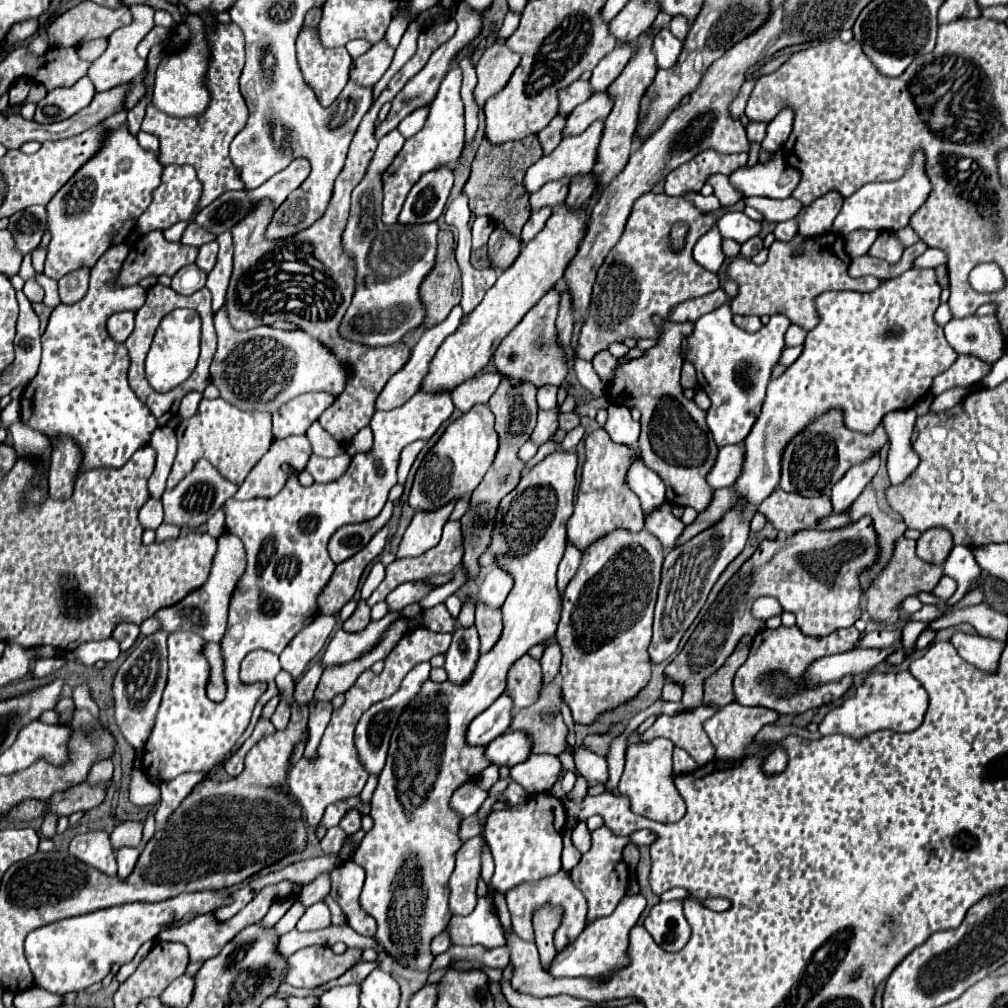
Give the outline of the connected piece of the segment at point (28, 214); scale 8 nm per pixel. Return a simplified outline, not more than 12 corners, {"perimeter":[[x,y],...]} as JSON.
{"perimeter":[[41,205],[9,217],[15,249],[23,255],[41,243],[47,213]]}

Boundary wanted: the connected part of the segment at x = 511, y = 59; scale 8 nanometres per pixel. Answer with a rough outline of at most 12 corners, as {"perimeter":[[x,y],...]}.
{"perimeter":[[503,43],[483,51],[473,97],[479,109],[507,85],[521,57]]}

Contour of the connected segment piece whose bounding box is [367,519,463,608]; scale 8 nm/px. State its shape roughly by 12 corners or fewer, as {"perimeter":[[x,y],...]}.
{"perimeter":[[459,521],[419,557],[395,559],[367,600],[372,608],[405,581],[447,575],[463,559]]}

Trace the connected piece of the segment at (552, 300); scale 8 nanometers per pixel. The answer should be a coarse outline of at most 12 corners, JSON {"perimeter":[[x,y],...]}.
{"perimeter":[[553,287],[497,347],[513,385],[563,383]]}

